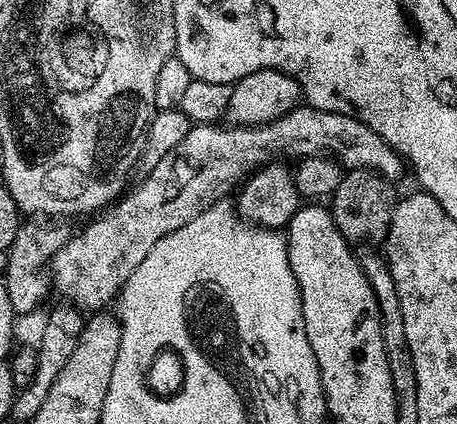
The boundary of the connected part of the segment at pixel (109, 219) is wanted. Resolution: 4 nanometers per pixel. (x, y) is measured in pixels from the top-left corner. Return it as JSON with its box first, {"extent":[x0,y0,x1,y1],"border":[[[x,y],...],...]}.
{"extent":[50,104,406,312],"border":[[[297,104],[288,113],[276,118],[273,122],[262,122],[259,126],[243,124],[196,124],[186,136],[152,170],[147,171],[144,179],[133,185],[115,204],[107,207],[85,230],[73,233],[68,242],[62,244],[50,261],[50,286],[61,294],[65,303],[71,304],[81,312],[100,312],[117,301],[126,280],[146,260],[150,248],[162,240],[162,236],[170,236],[170,232],[178,232],[194,216],[202,216],[217,202],[227,199],[247,179],[256,173],[261,166],[280,159],[299,160],[315,154],[322,154],[336,159],[341,167],[348,170],[373,170],[383,178],[396,180],[400,173],[405,173],[406,163],[378,132],[362,120],[354,116],[346,116],[338,112],[326,112],[307,104]]]}

